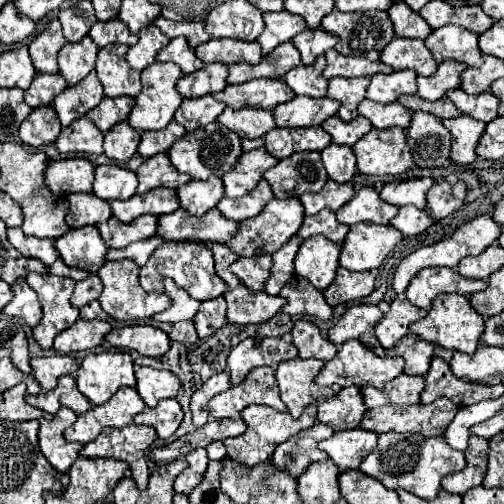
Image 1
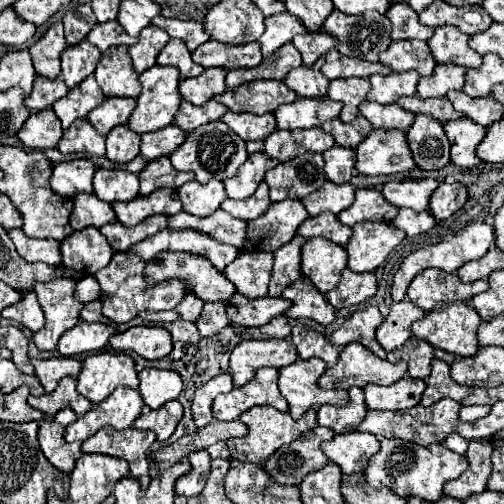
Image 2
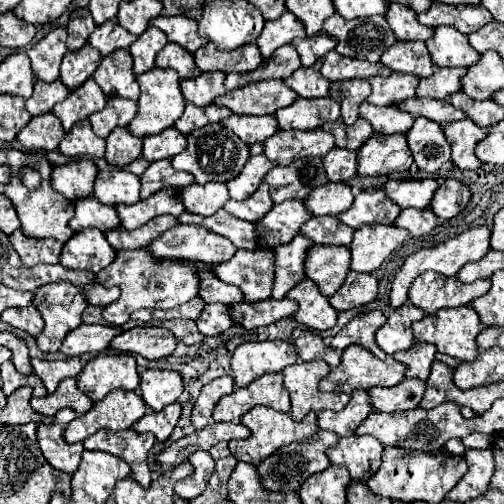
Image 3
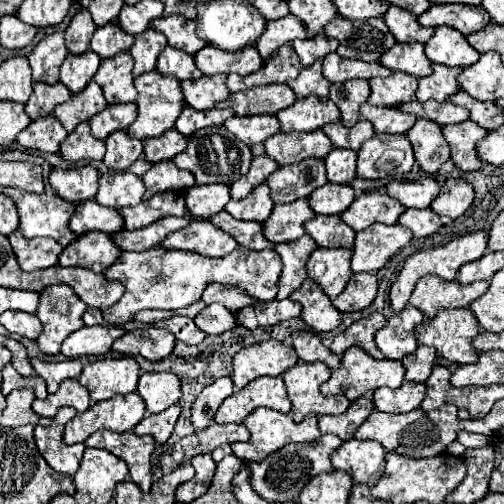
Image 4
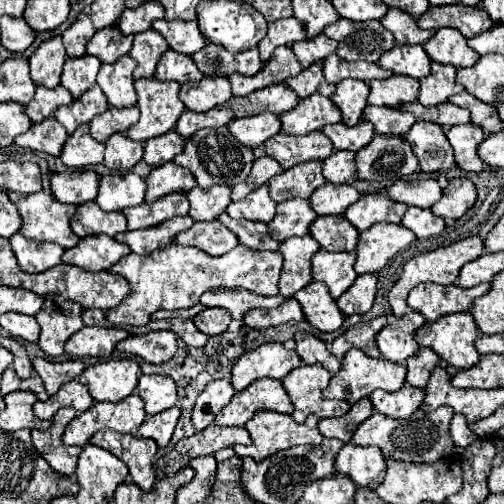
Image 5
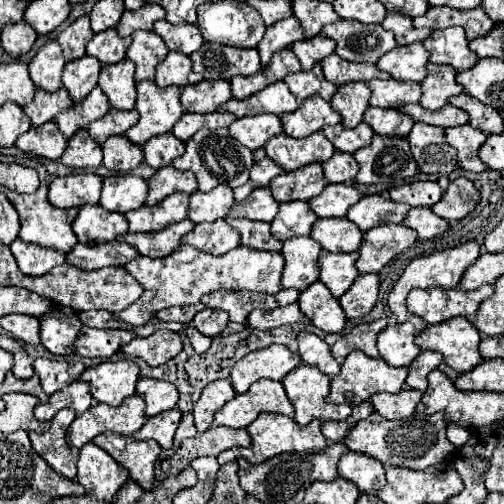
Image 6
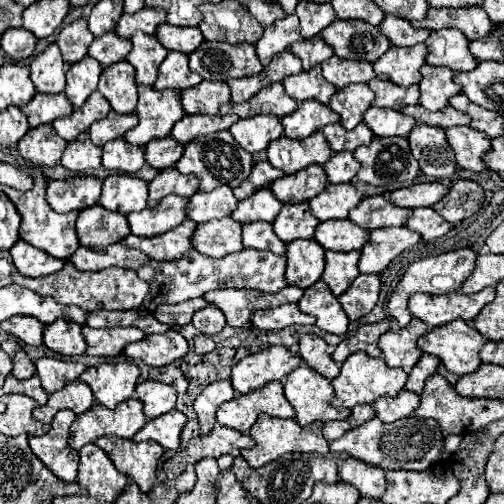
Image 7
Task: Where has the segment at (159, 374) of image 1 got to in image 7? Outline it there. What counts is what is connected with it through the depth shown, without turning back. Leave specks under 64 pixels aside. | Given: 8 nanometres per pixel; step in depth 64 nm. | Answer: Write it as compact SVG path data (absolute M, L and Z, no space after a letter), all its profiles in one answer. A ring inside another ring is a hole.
M144 380L136 386L136 396L144 402L146 418L156 418L166 414L176 404L176 388L164 382Z

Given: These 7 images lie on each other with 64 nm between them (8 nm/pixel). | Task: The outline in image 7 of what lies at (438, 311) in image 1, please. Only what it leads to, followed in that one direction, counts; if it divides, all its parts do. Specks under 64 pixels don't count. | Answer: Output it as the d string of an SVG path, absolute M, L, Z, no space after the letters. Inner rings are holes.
M454 320L432 328L418 340L418 348L426 354L438 356L450 372L464 376L482 364L478 352L484 342L486 340L474 326L468 326L464 320Z

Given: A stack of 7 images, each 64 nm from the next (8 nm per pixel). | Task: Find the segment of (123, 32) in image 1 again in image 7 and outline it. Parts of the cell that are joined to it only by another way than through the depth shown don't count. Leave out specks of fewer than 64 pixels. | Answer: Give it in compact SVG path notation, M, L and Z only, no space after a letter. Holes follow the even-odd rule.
M110 30L110 32L94 38L94 42L88 46L88 56L96 58L106 68L106 66L112 66L112 64L124 60L126 54L130 52L130 48L132 48L130 40L124 40L114 30Z

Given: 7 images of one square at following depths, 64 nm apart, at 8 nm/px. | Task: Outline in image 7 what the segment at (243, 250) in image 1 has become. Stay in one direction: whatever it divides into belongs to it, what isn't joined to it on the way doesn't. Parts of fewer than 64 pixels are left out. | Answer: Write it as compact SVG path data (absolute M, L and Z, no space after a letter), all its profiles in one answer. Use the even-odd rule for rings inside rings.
M308 202L300 204L284 204L276 220L272 222L274 234L282 242L292 242L296 238L312 238L314 228L320 224L320 220L310 212Z

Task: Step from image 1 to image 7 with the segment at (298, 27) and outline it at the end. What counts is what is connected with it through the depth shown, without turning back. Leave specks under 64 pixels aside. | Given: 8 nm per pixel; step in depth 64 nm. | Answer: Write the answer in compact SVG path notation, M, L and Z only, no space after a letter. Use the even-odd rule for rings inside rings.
M286 16L276 20L272 26L268 26L262 34L262 38L256 44L258 50L258 58L264 66L270 64L270 60L284 52L286 48L290 48L294 42L302 40L300 36L300 26L298 26L298 18L296 16Z

